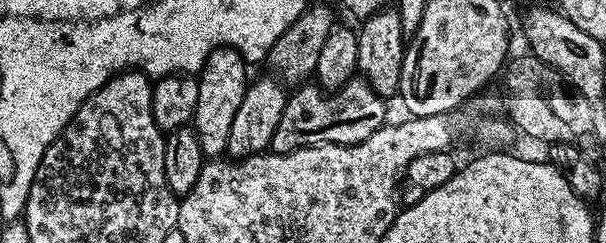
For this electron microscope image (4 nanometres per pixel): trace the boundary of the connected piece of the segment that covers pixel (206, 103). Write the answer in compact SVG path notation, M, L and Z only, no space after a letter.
M220 47L206 59L198 76L199 96L196 98L196 110L192 127L198 135L203 157L218 158L226 152L228 134L232 134L232 121L236 118L236 110L240 110L240 102L244 102L244 94L248 87L246 80L247 61L234 48Z

